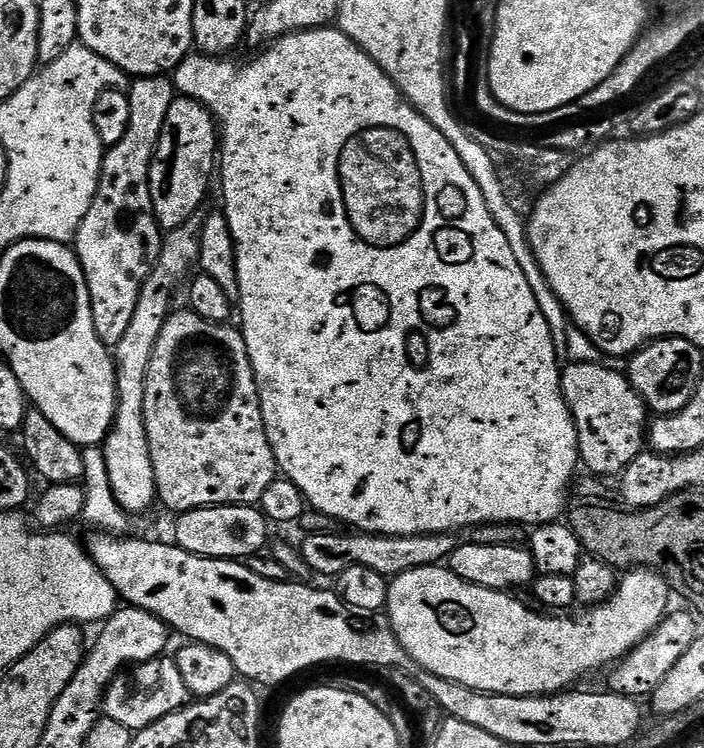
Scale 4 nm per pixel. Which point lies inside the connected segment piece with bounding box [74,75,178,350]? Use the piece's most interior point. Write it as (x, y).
(118, 244)

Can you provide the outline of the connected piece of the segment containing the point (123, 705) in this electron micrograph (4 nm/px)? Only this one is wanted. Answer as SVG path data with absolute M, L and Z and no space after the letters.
M175 659L146 660L143 664L135 665L133 672L136 673L128 688L123 684L123 679L117 678L104 694L103 715L114 718L114 722L122 722L122 726L139 730L166 718L166 714L176 712L189 703L190 693L186 682L182 682L182 674L178 671Z

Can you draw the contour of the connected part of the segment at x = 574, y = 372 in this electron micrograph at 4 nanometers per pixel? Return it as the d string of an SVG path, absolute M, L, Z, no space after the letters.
M604 362L563 365L560 385L564 400L574 418L580 447L580 464L591 475L619 477L620 472L646 448L646 429L650 412L623 371L615 372Z

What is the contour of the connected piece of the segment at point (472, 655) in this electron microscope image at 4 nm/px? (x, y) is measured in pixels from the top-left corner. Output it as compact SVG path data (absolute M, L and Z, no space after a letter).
M446 566L415 568L409 572L403 572L400 576L391 577L388 585L386 615L398 642L405 648L406 654L413 660L417 669L429 672L430 675L437 675L438 678L448 679L450 682L461 684L472 691L485 692L490 695L551 696L554 692L563 692L571 689L573 686L579 685L576 683L583 676L588 676L591 672L598 671L599 668L606 667L605 669L607 669L609 666L615 665L617 662L623 660L632 649L641 644L664 621L664 617L670 608L670 605L668 605L670 589L667 580L659 572L654 572L646 568L625 571L619 577L616 591L612 593L612 597L605 600L603 604L598 604L584 610L584 613L577 620L572 616L568 616L572 614L545 614L535 607L532 607L533 609L527 608L522 601L515 600L512 596L515 595L509 594L508 592L499 592L493 588L483 588L477 584L466 582L462 578L458 578L458 574L454 574Z

